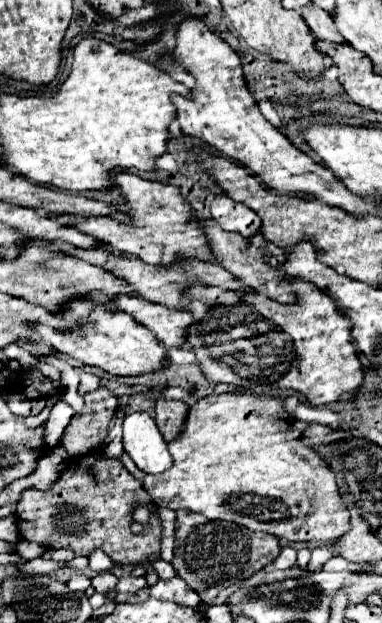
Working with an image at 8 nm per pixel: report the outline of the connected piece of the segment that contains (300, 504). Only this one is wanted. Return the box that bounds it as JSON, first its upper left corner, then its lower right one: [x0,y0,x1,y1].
[142,392,348,544]

